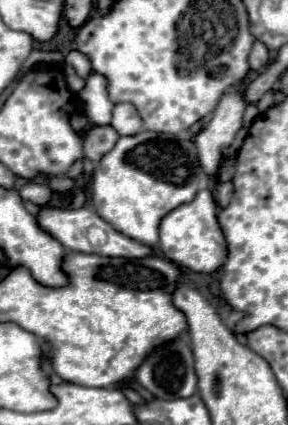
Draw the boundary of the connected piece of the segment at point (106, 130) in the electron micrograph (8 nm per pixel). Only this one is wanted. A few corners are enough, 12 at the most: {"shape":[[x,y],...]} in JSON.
{"shape":[[92,127],[84,137],[84,157],[98,161],[116,145],[118,131]]}

